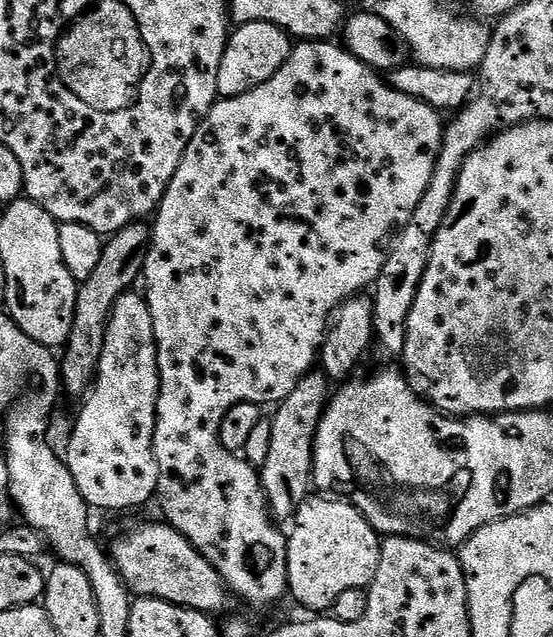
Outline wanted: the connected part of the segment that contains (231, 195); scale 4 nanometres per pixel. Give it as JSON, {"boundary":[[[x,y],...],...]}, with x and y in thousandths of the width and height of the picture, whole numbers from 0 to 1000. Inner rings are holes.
{"boundary":[[[546,64],[526,78],[521,96],[506,102],[497,118],[477,127],[477,133],[443,143],[439,149],[396,154],[389,160],[336,229],[333,246],[284,322],[260,421],[260,468],[278,505],[286,590],[293,600],[286,612],[286,666],[278,675],[278,716],[286,725],[282,783],[293,788],[298,819],[316,827],[401,901],[410,923],[421,932],[425,928],[445,947],[488,953],[506,945],[510,934],[514,940],[521,928],[521,846],[488,805],[472,744],[443,719],[405,705],[398,692],[405,648],[412,648],[420,636],[436,633],[501,636],[528,617],[528,611],[535,611],[535,604],[542,604],[552,589],[561,587],[582,549],[582,531],[590,526],[590,505],[599,491],[624,469],[656,462],[684,443],[702,399],[702,377],[734,355],[745,334],[752,334],[752,322],[759,322],[781,284],[801,210],[803,187],[787,168],[707,137],[685,113],[644,91],[624,72],[611,69],[609,74],[604,64]]]}

